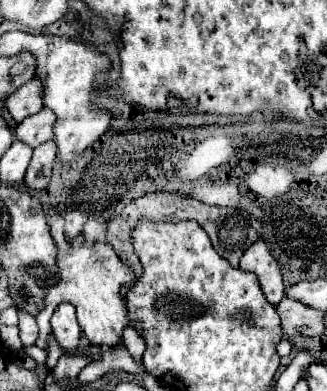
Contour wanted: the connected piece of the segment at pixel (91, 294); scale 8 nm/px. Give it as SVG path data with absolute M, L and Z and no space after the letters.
M78 236L72 242L68 242L66 248L58 248L56 266L58 266L58 272L50 272L38 264L26 268L26 272L32 278L36 278L44 290L44 310L36 318L38 328L40 328L40 336L36 340L36 346L46 348L46 340L50 334L50 316L62 300L72 302L76 306L80 328L92 344L116 346L120 342L122 330L130 324L130 320L126 318L128 312L126 312L126 302L120 294L120 288L122 288L122 284L134 280L132 268L128 268L116 256L114 248L108 242L96 240L92 246L86 246L84 236Z

